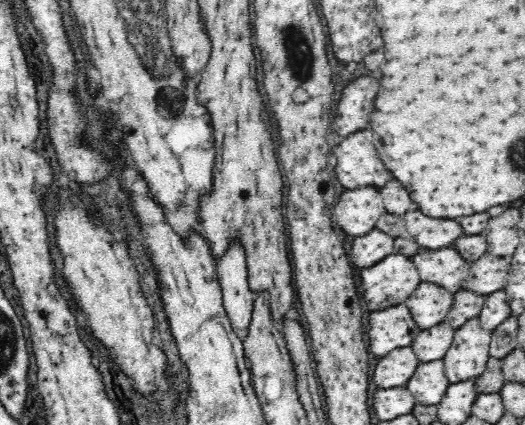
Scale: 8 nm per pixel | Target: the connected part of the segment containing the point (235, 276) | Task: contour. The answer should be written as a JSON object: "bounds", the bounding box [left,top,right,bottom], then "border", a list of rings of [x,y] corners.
{"bounds":[216,244,255,335],"border":[[[240,244],[227,249],[216,264],[218,281],[222,290],[222,301],[231,328],[240,335],[248,330],[255,294],[251,293],[247,283],[247,263]]]}

